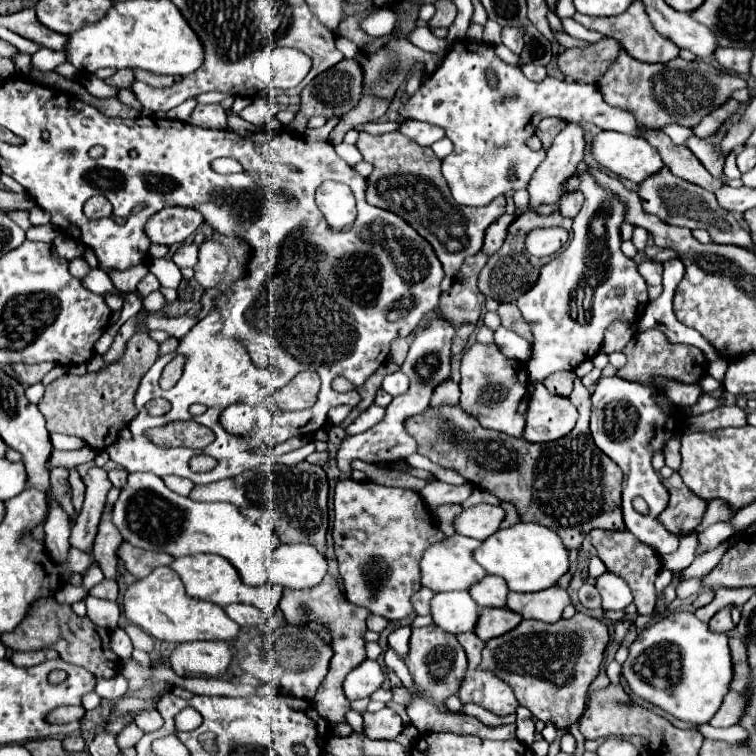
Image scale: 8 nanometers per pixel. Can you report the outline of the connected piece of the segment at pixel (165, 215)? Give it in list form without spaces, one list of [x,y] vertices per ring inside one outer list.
[[[167,206],[149,218],[149,224],[145,224],[145,234],[155,244],[173,246],[185,242],[185,238],[189,238],[201,222],[203,216],[199,210],[185,206]]]

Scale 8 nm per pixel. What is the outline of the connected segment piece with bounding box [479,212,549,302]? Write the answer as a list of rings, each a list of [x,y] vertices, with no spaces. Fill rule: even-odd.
[[[525,212],[523,216],[519,216],[507,228],[507,238],[505,238],[505,244],[501,246],[501,250],[497,254],[493,254],[487,260],[487,264],[483,266],[483,270],[479,274],[479,290],[481,290],[481,294],[485,294],[485,298],[493,298],[497,302],[517,302],[517,298],[521,298],[521,294],[529,292],[535,286],[541,266],[549,258],[535,258],[535,256],[527,254],[527,250],[525,250],[525,236],[533,228],[537,228],[537,222],[533,220],[533,216],[535,216],[533,212]]]

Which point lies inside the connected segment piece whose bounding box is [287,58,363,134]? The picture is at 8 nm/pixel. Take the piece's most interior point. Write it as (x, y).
(334, 92)

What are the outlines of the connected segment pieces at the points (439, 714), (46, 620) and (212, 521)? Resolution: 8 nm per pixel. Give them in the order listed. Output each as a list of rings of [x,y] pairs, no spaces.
[[[413,698],[413,702],[407,708],[407,714],[411,718],[411,724],[421,734],[455,732],[455,734],[473,734],[473,736],[489,738],[489,740],[513,740],[515,738],[515,724],[489,728],[473,716],[463,715],[461,712],[440,711],[436,705],[421,698]]]
[[[43,598],[37,602],[29,616],[13,632],[1,634],[1,642],[13,650],[53,648],[65,662],[83,666],[97,678],[113,678],[119,672],[119,658],[113,654],[113,650],[109,650],[105,632],[101,632],[101,628],[93,624],[89,616],[77,616],[71,606],[61,606],[55,602],[55,598]]]
[[[149,472],[129,474],[129,480],[117,500],[117,508],[113,510],[113,524],[125,542],[145,550],[167,552],[175,558],[205,552],[225,556],[251,586],[261,586],[267,582],[265,558],[281,544],[273,524],[267,522],[263,530],[259,524],[247,520],[233,504],[195,502],[179,496],[169,490],[159,476]]]

